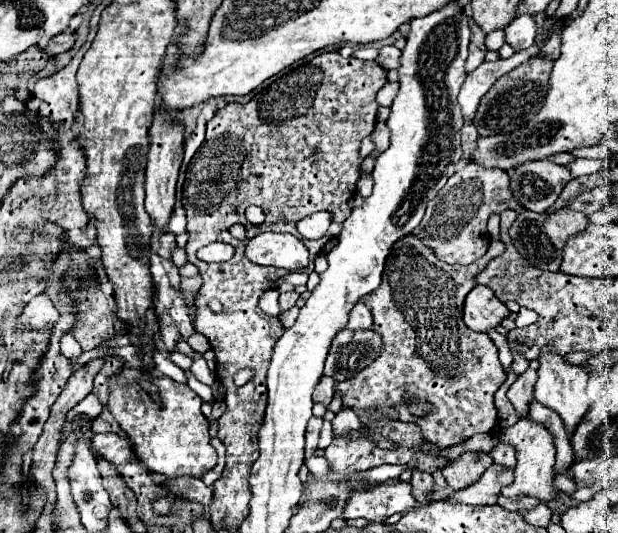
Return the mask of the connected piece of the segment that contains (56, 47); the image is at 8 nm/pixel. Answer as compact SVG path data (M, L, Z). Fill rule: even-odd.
M60 33L60 35L52 37L52 41L46 45L46 49L44 49L44 51L46 51L48 55L64 53L64 51L72 49L74 41L76 41L76 35L74 35L74 33Z

